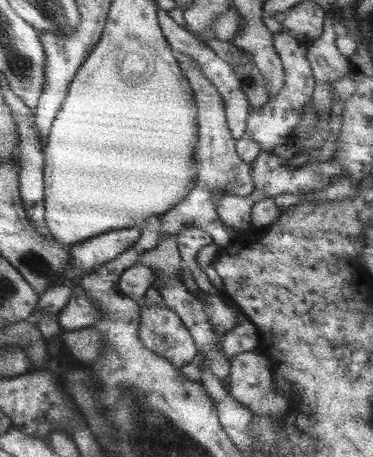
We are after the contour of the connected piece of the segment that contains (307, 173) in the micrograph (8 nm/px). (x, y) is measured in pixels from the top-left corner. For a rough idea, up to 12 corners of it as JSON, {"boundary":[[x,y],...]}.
{"boundary":[[270,150],[251,166],[255,202],[348,176],[334,160],[288,167]]}

